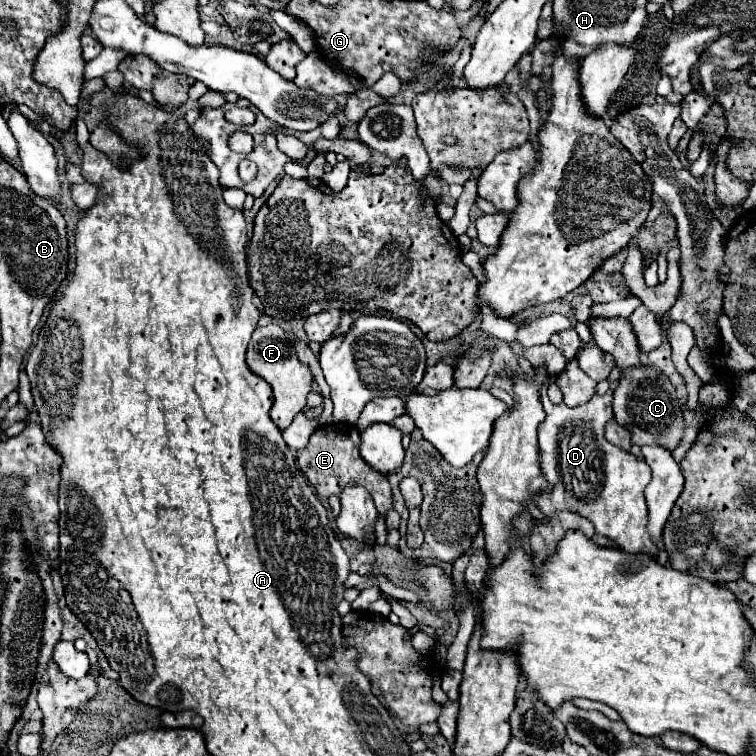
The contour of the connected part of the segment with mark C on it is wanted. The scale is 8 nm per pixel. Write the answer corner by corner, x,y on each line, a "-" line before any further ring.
654,366
626,368
626,372
622,372
618,388
614,390
612,408
616,422
630,430
634,444
638,446
658,444
664,446
666,450
674,450
678,446
684,432
678,396
672,382
664,374
660,374

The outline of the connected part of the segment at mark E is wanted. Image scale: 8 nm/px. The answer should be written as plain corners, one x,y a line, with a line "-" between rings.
324,424
310,436
308,446
296,452
296,462
304,472
304,476
308,478
308,482
316,488
316,494
320,498
330,498
332,494
340,496
346,484
360,484
372,494
378,512
386,514
386,510
392,508
390,484
384,474
376,472
362,460
358,448
360,448
360,432
354,424

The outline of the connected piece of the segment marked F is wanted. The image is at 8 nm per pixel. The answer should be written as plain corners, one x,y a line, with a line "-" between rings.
302,320
292,322
290,332
286,332
278,324
268,324
268,326
254,330
252,340
248,344
248,354
246,354
246,362
248,362
250,370
254,370
258,376
262,376
272,386
274,403
270,408
270,416
280,430
288,428
290,422
294,420
294,416
306,406
306,396
310,394
312,380
314,380
310,368
306,364
302,364
296,356
296,350
294,350
296,338
306,338

